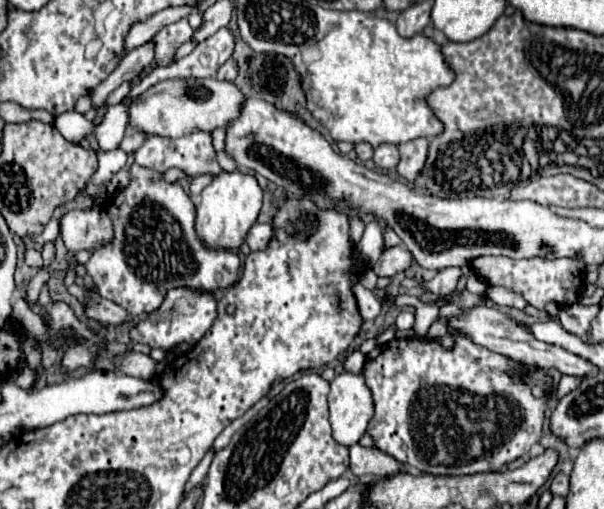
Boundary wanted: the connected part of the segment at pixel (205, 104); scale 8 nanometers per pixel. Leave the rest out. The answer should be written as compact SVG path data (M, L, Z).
M190 78L190 80L164 80L146 90L134 104L130 104L130 128L142 130L146 134L158 134L158 136L170 136L180 138L190 132L212 132L214 128L224 128L238 116L238 108L242 108L242 100L246 100L246 94L234 84L234 82L222 82L214 78Z

